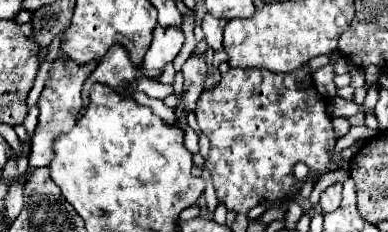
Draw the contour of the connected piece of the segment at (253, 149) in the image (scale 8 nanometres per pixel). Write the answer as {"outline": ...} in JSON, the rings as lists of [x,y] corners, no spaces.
{"outline":[[[309,62],[291,74],[283,74],[283,82],[281,74],[273,74],[269,70],[231,68],[229,72],[221,74],[221,82],[205,90],[199,100],[201,102],[195,110],[197,122],[201,132],[207,134],[211,142],[211,152],[205,158],[205,166],[211,172],[219,198],[229,210],[247,214],[261,200],[283,202],[295,198],[297,180],[293,176],[293,166],[297,162],[305,162],[315,174],[325,174],[333,168],[333,150],[337,136],[331,126],[331,114],[327,112],[327,100],[313,88]]]}

